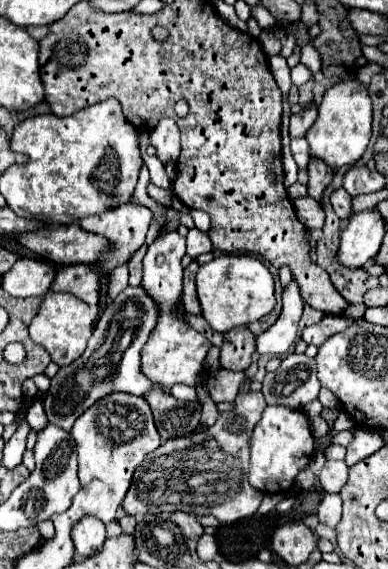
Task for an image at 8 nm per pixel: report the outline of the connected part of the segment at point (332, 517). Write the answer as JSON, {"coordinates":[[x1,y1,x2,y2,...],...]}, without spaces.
{"coordinates":[[324,495,322,503,320,503,320,509,318,509,318,519,328,525,328,527,334,527,338,521,340,521,340,515,342,515,342,499,338,495]]}

